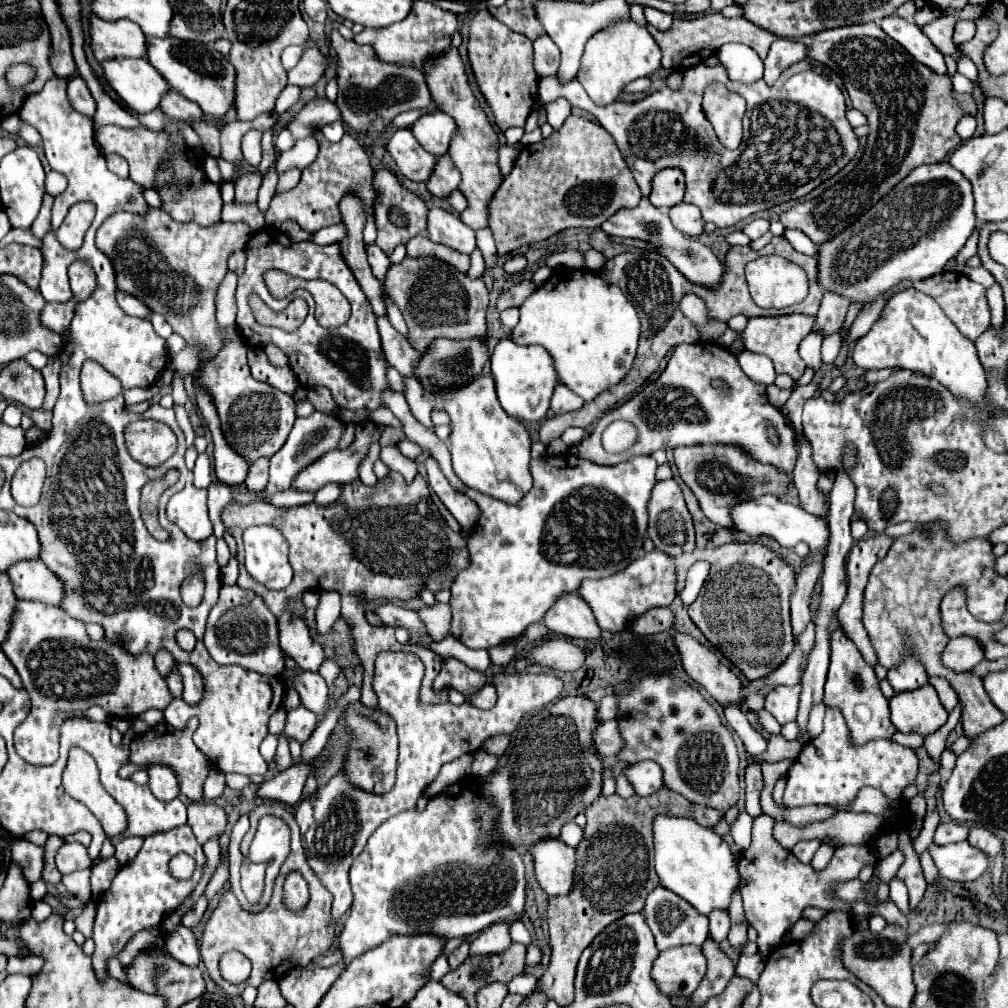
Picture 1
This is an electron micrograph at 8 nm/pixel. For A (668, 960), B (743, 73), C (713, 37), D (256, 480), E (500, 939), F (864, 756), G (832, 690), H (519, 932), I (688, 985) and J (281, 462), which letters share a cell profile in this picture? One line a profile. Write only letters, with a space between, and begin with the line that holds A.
A I
B
C
D
E
F
G
H
J

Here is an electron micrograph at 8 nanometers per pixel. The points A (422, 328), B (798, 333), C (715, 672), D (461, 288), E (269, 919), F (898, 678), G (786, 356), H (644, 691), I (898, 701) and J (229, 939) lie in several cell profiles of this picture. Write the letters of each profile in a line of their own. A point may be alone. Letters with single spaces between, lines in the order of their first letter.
A D
B G
C
E J
F
H
I

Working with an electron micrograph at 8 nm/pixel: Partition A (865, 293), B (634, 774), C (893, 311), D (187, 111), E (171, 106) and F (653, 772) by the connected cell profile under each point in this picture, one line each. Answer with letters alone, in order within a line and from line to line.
A
B F
C
D E

